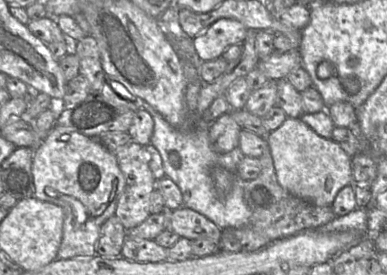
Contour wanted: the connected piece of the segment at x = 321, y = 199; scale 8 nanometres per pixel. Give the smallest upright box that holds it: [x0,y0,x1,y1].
[267,117,352,206]

